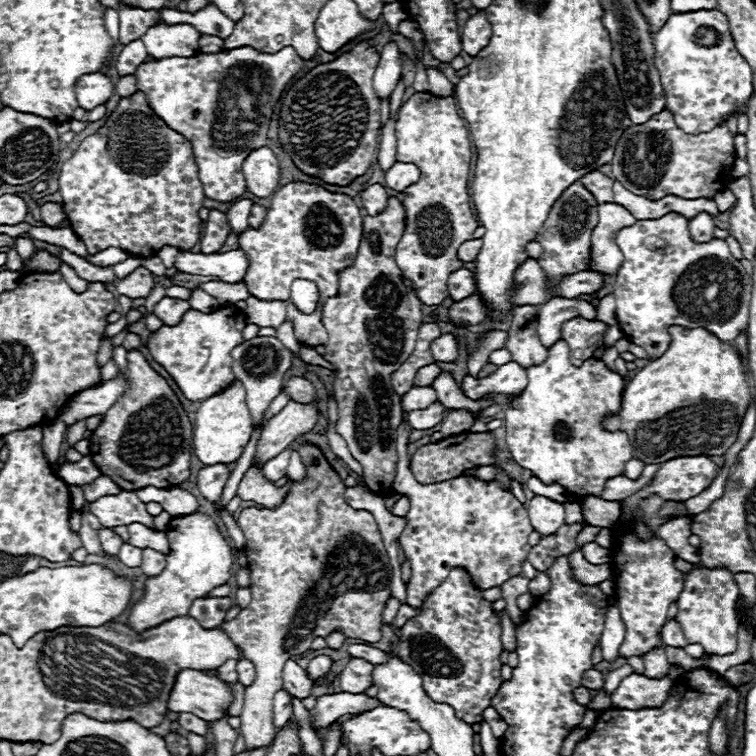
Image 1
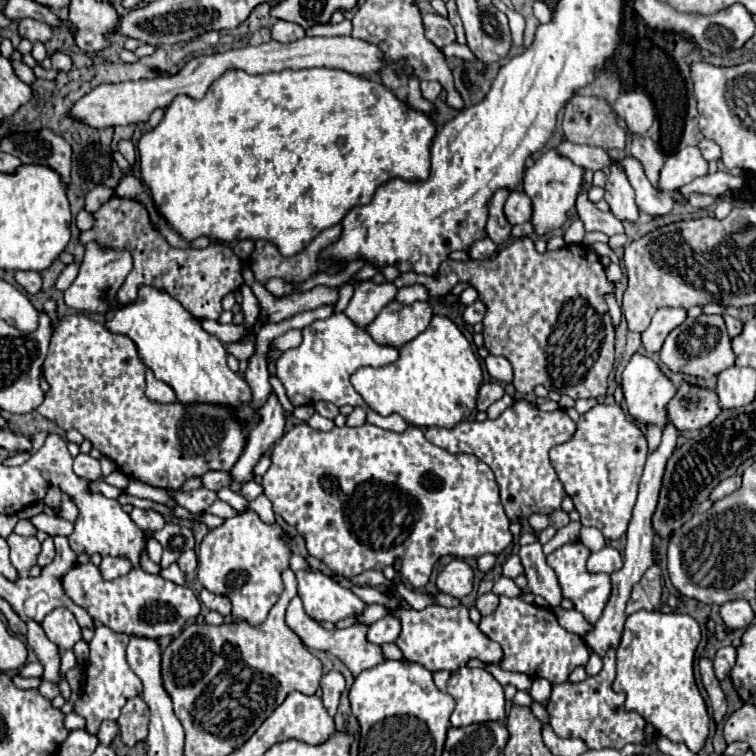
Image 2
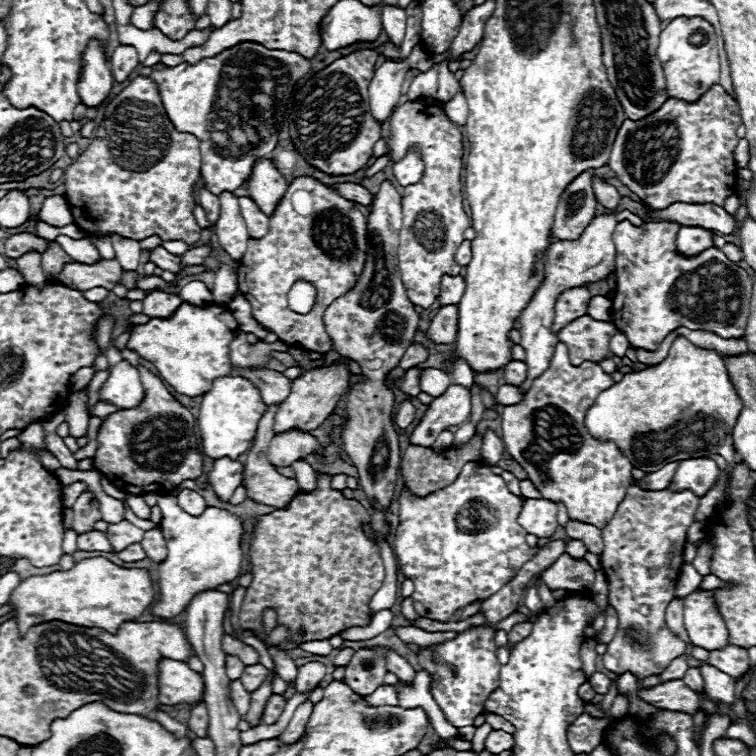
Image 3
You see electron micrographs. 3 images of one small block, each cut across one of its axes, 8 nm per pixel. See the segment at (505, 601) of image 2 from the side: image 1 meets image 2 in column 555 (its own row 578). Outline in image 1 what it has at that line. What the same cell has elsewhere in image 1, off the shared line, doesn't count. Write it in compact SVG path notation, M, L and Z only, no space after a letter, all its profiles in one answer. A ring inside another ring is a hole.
M648 496L638 502L638 508L642 510L644 524L654 532L650 540L638 540L634 534L634 518L628 518L624 526L618 530L612 546L610 556L610 568L614 576L614 596L620 608L620 618L626 626L626 636L622 646L618 648L618 654L622 658L630 656L644 656L654 648L662 646L662 626L668 614L668 606L678 600L682 586L684 586L684 572L676 570L674 566L674 552L666 546L662 538L658 538L658 528L666 524L668 520L674 520L676 516L660 516L660 510L664 506L664 498L660 496Z

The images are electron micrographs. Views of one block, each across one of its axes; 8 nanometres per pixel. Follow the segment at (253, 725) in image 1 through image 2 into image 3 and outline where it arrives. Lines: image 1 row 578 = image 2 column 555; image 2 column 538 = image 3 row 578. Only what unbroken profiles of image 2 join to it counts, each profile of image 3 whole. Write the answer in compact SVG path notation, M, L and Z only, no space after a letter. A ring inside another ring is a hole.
M316 474L318 476L318 486L312 490L312 492L298 492L290 504L282 510L274 510L266 516L260 516L258 522L254 524L252 532L250 532L250 564L252 564L252 584L248 586L246 590L246 596L244 596L244 602L242 602L242 608L240 608L240 626L242 630L248 630L252 632L258 640L264 640L264 628L262 628L262 614L266 608L272 608L276 612L276 624L284 624L290 632L290 642L284 642L284 644L278 644L280 650L292 650L292 648L298 648L300 644L304 642L310 642L310 640L326 640L326 638L332 638L348 628L354 628L354 626L368 626L372 620L370 620L370 600L372 596L378 592L378 588L382 586L384 582L384 564L382 564L382 558L380 558L380 548L376 546L374 540L370 540L364 532L364 524L370 524L370 512L356 500L346 500L342 496L340 490L334 490L332 488L332 476L330 474Z

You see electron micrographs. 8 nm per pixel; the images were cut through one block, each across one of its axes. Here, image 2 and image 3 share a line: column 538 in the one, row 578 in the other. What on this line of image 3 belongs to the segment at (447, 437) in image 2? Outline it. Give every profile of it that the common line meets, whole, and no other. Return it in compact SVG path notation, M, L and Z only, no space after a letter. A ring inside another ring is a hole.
M486 462L464 464L460 476L450 486L444 486L422 498L414 496L406 486L402 486L398 504L400 524L394 534L392 550L402 574L416 586L412 600L418 616L448 622L458 608L496 594L532 558L532 548L526 544L526 532L516 522L522 500L506 488L502 476L492 474Z

